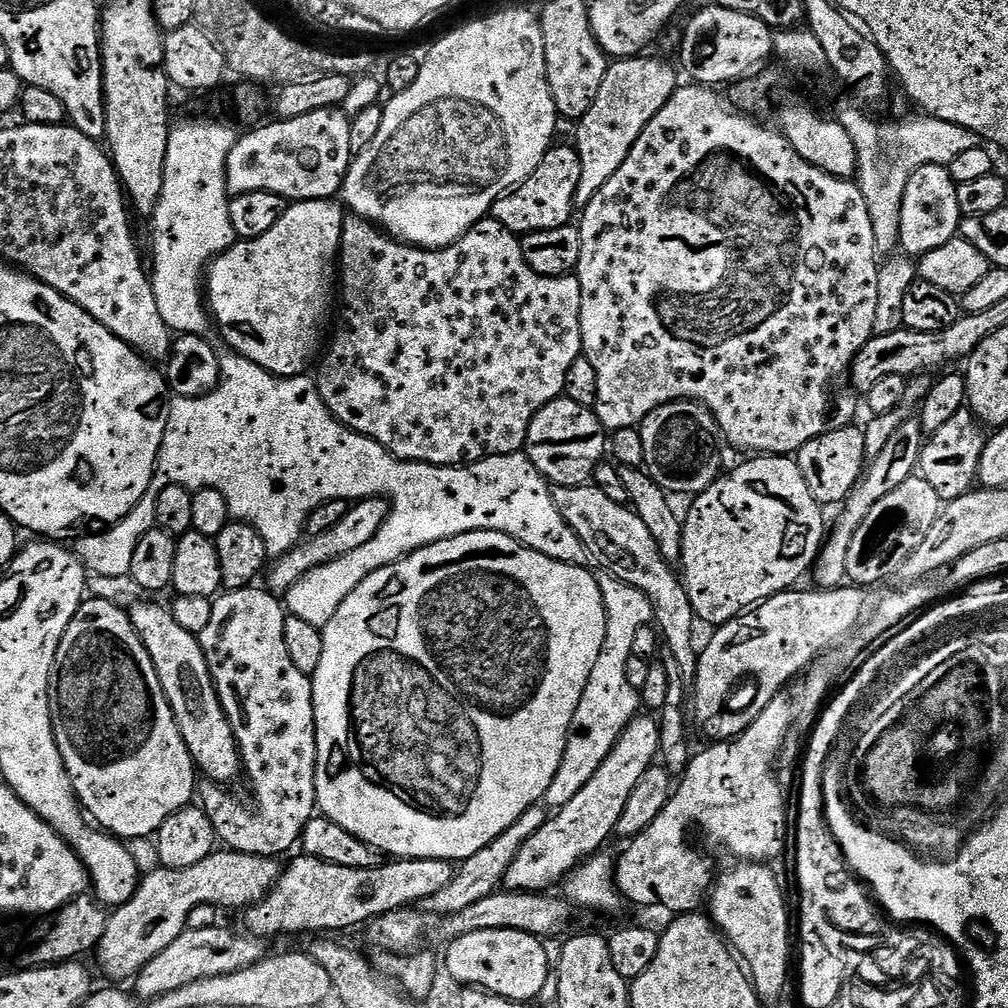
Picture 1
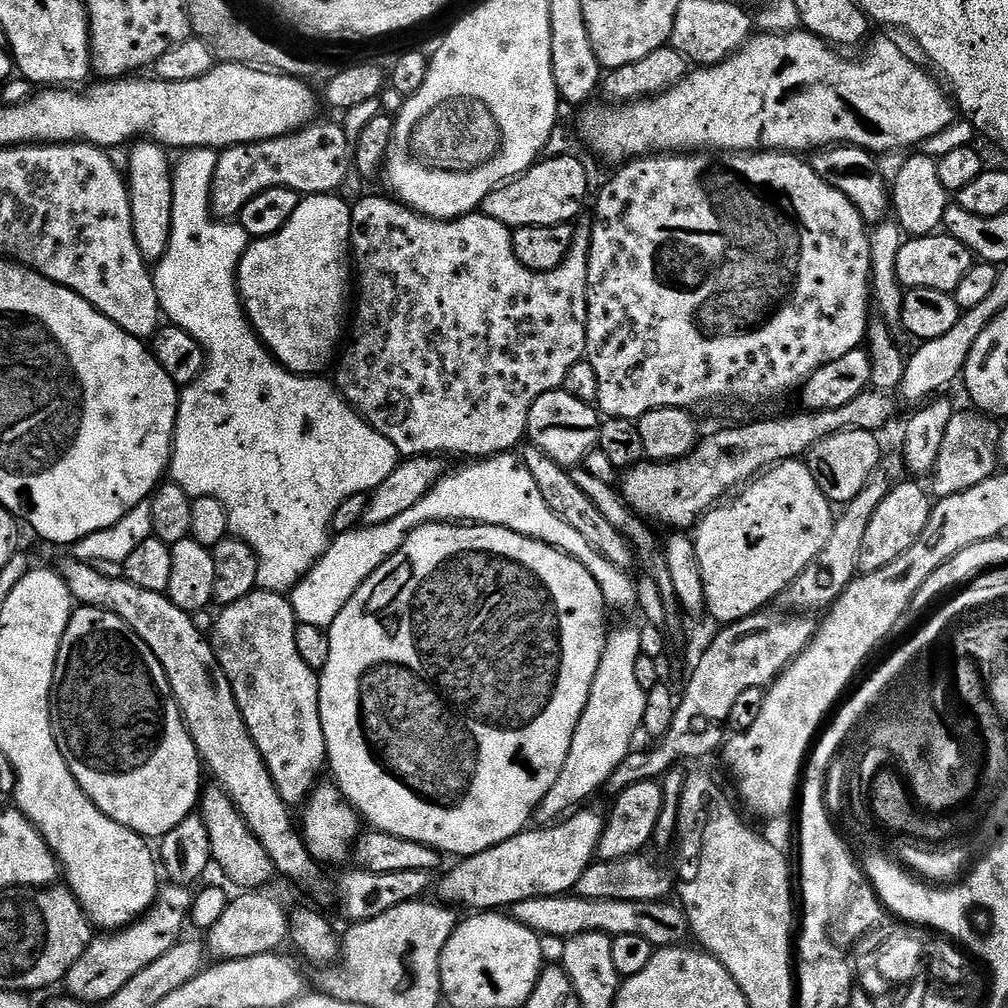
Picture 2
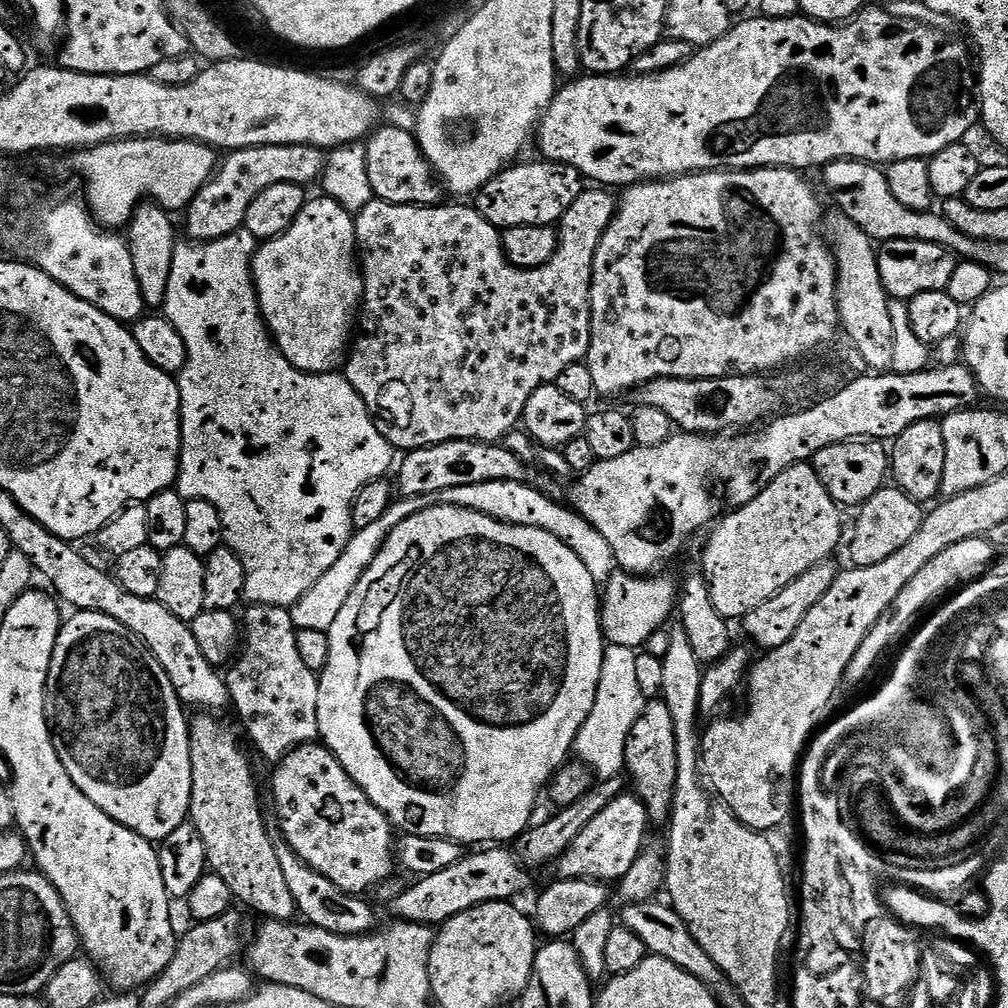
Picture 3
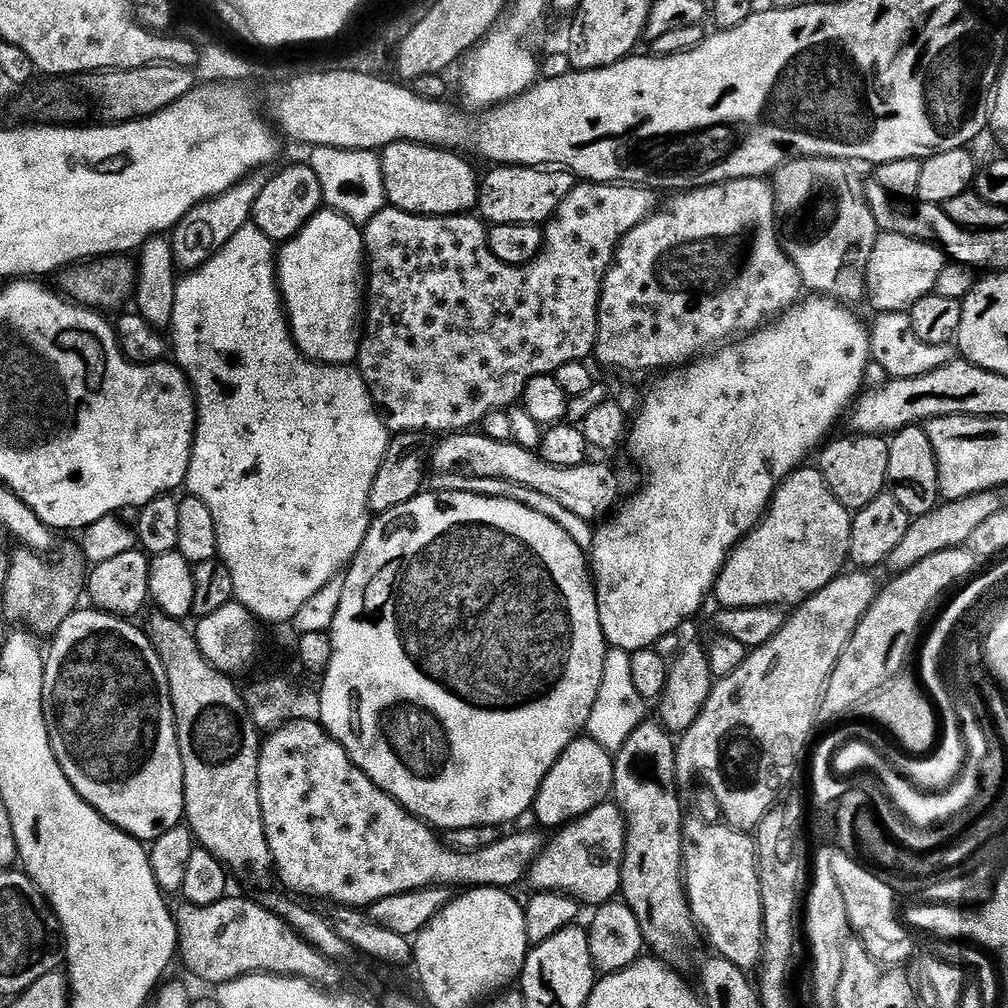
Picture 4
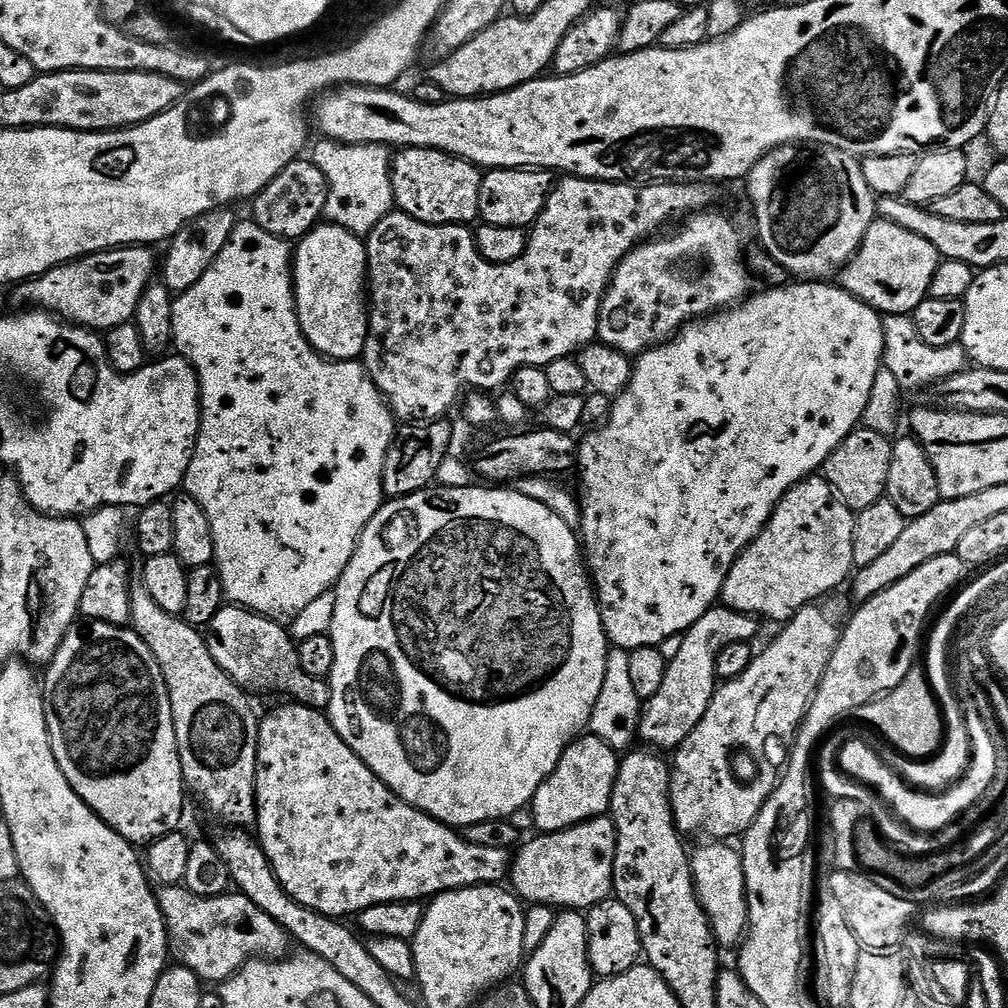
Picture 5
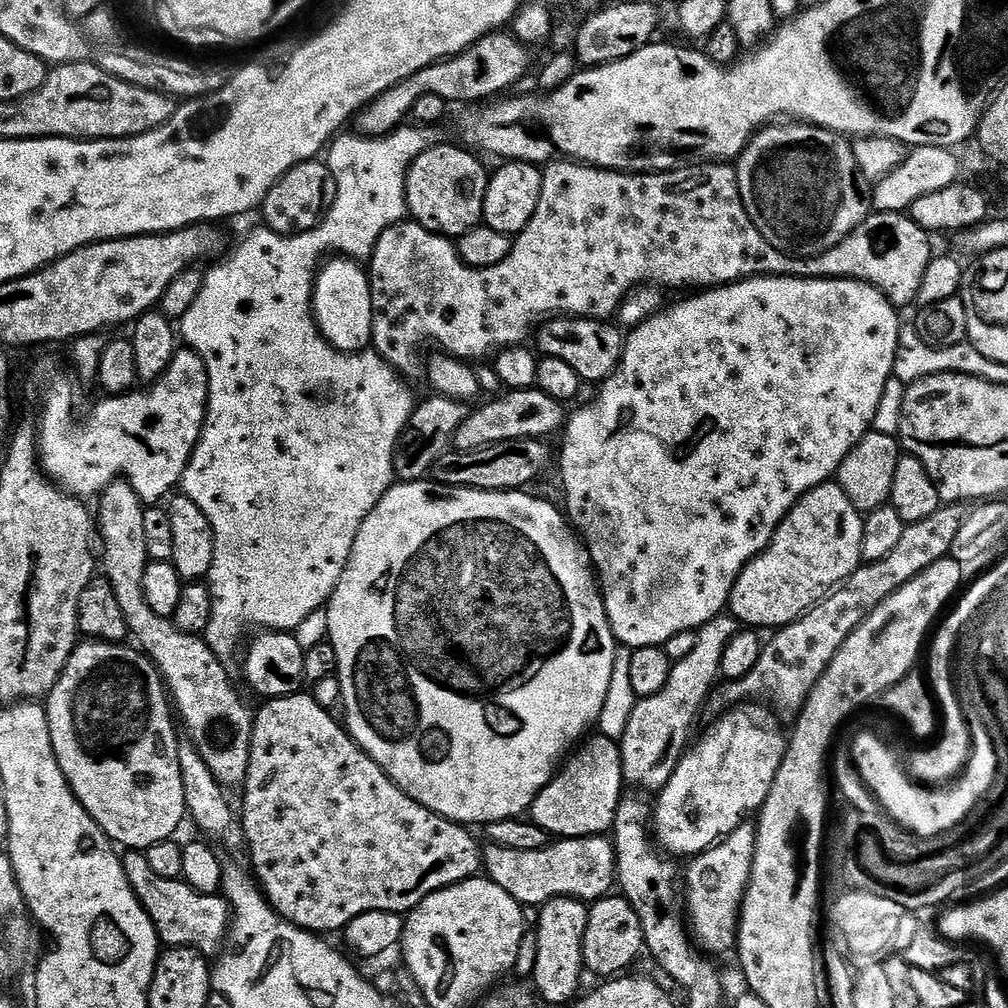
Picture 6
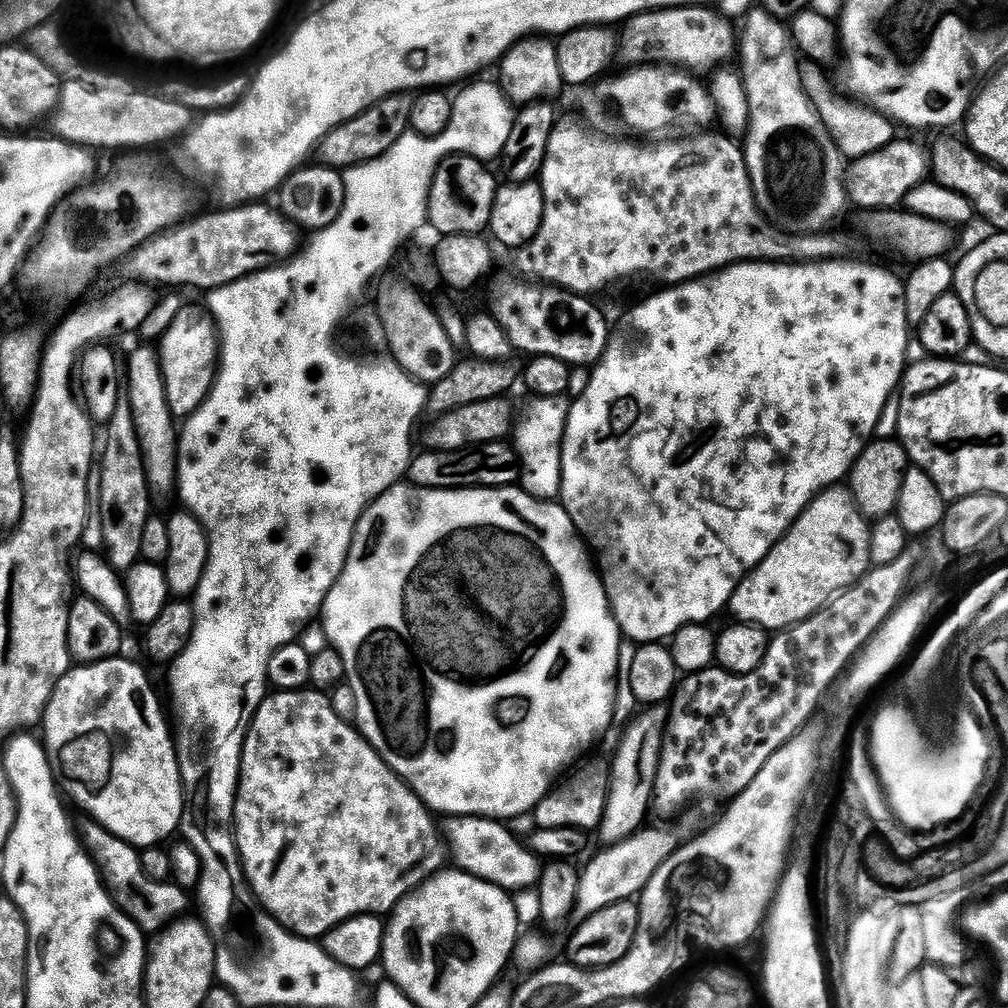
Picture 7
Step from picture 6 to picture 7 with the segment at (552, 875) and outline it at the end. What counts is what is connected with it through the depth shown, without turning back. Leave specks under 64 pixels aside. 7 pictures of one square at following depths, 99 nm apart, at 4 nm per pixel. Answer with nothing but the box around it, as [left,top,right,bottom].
[446,816,541,894]

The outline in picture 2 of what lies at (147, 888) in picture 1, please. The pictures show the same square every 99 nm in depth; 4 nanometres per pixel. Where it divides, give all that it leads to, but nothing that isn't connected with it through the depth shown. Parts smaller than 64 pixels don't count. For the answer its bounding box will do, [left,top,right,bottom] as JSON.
[62,883,194,1006]

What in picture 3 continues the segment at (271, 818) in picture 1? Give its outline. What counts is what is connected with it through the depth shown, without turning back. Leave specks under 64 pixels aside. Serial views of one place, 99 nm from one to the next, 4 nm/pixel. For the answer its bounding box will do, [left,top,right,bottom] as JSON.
[226,604,320,762]

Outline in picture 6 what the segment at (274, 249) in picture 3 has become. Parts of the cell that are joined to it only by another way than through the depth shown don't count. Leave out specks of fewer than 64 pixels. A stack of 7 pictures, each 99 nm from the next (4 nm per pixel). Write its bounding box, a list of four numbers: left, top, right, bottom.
[312,255,374,353]

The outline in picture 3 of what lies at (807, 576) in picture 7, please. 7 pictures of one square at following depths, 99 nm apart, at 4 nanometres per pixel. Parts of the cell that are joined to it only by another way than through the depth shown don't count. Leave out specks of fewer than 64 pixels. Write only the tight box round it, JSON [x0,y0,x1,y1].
[702,463,840,618]

